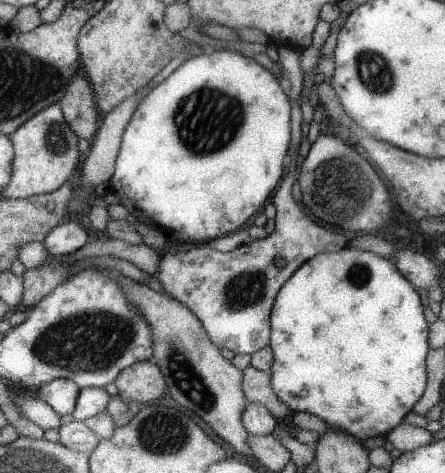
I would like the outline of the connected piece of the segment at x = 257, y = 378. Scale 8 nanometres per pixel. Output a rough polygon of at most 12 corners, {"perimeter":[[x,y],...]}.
{"perimeter":[[248,366],[244,371],[245,396],[264,404],[274,418],[290,411],[278,399],[270,371]]}

